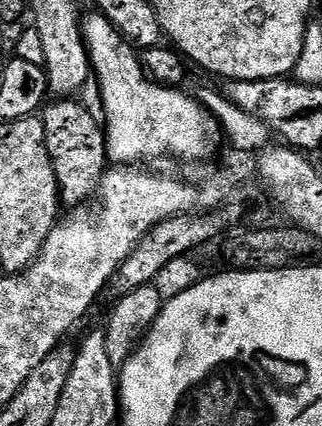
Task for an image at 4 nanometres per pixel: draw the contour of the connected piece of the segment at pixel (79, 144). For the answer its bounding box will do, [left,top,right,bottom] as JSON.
[41,99,109,207]

